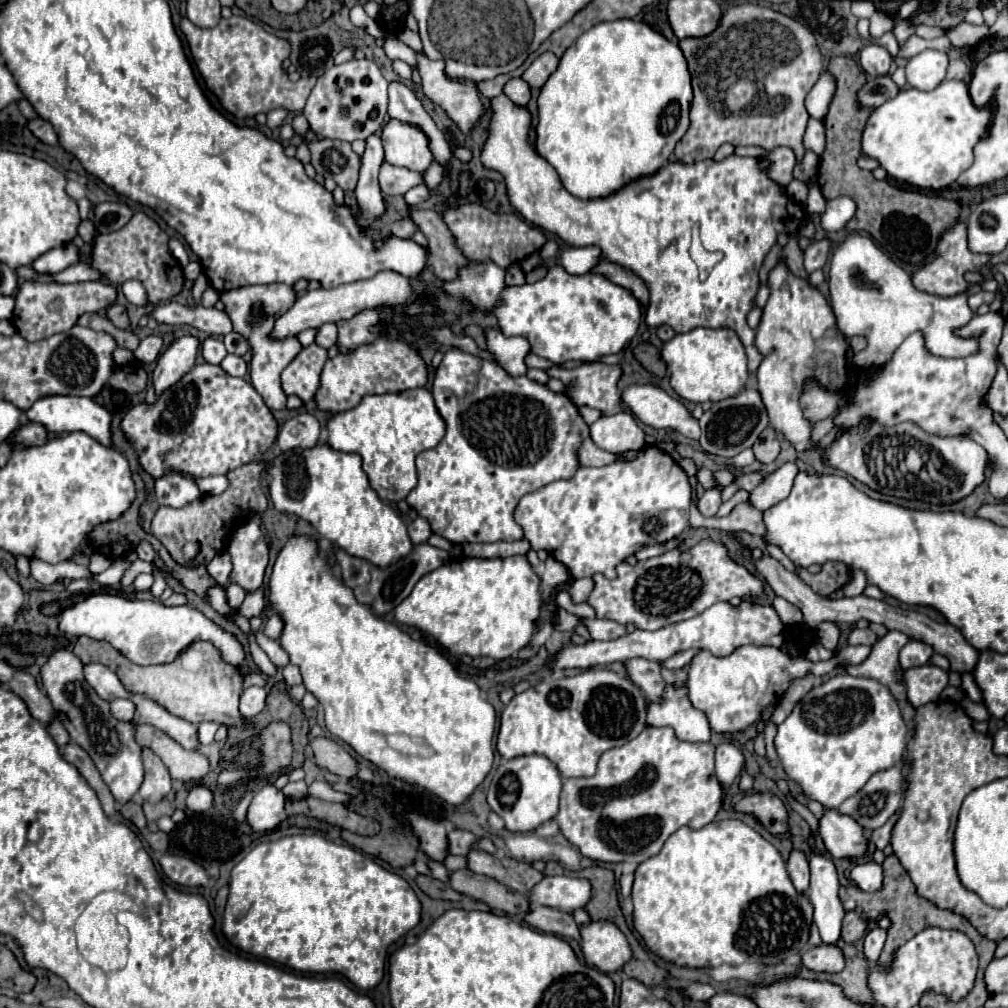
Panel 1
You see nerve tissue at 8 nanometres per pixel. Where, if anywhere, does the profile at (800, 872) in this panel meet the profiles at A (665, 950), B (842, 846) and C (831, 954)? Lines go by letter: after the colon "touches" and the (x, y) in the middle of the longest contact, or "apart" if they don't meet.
A: touches (792, 881)
B: apart
C: apart

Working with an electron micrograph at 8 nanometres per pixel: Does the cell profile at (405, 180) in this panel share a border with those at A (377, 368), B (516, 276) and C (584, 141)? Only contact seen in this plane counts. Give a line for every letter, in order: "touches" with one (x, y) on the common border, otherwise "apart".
A: apart
B: apart
C: apart

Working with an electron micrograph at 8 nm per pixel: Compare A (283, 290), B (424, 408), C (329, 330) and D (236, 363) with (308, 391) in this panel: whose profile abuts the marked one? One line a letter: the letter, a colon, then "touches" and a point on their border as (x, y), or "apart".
A: touches (284, 369)
B: apart
C: touches (321, 345)
D: apart

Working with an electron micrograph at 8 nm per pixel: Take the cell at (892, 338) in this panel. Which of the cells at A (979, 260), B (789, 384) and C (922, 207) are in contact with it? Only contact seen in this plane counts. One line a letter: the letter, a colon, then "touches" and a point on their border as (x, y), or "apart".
A: touches (932, 293)
B: touches (836, 321)
C: touches (877, 245)

